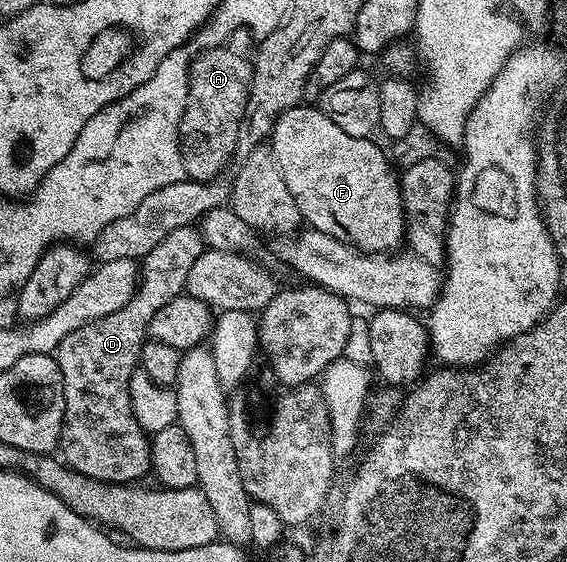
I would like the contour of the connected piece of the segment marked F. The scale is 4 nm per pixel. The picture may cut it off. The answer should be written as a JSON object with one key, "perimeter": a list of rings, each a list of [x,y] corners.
{"perimeter":[[[299,105],[288,109],[276,120],[268,146],[276,165],[280,165],[284,185],[288,185],[292,201],[296,201],[296,209],[313,230],[328,233],[328,237],[336,237],[336,241],[344,241],[360,251],[384,255],[397,252],[401,248],[398,246],[403,246],[406,215],[402,211],[399,176],[396,171],[394,175],[390,168],[392,163],[387,152],[385,155],[374,142],[373,138],[361,139],[344,133],[344,129],[340,129],[340,125],[332,125],[332,121],[317,106]]]}

